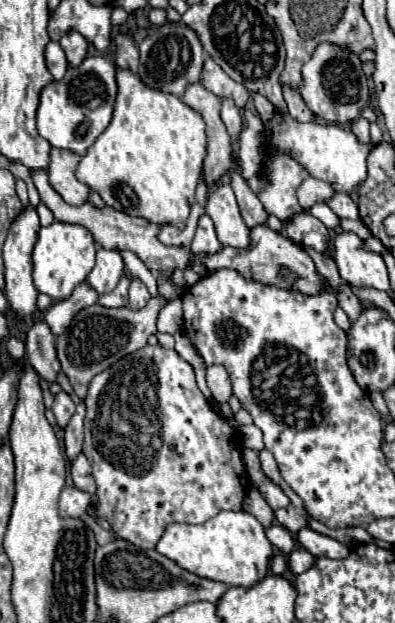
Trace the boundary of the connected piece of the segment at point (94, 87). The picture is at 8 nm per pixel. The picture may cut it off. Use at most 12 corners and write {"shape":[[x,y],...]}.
{"shape":[[115,52],[39,94],[37,132],[83,156],[117,96]]}

